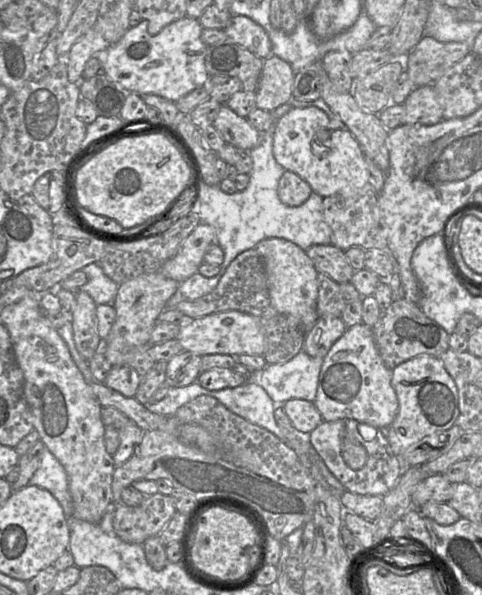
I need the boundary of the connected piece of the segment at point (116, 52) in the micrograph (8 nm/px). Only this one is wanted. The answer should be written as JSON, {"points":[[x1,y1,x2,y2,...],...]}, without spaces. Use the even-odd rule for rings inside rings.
{"points":[[185,16,167,24,159,33,150,35,148,21,142,20,136,27,129,28,117,43,111,44,92,28,76,41,66,56,68,80,79,83,86,62,93,57,99,60,101,72,127,93,137,93,141,96,153,94,177,103,194,89,207,85,210,78,205,67,207,45,201,40,202,29,198,19]]}

